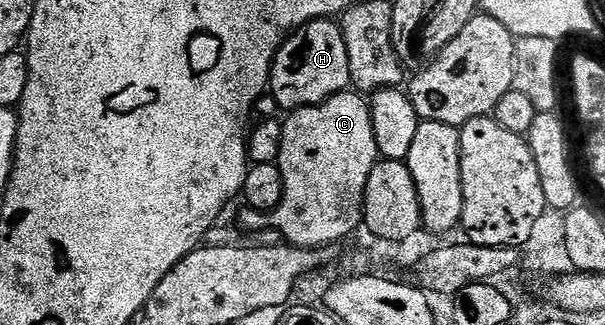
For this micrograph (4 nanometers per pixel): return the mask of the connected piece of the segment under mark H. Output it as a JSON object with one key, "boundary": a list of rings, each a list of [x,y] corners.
{"boundary":[[[336,19],[312,20],[297,28],[281,44],[269,71],[267,92],[275,98],[281,110],[306,108],[321,104],[327,98],[350,87],[351,66],[347,58],[347,42]]]}

